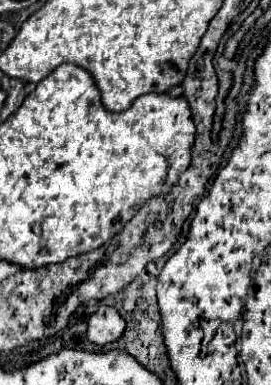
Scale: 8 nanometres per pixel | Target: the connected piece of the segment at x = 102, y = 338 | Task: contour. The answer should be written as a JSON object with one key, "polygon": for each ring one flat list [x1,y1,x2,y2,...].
{"polygon":[[99,306,97,312,93,312,89,316,87,322,87,338,97,344,97,346,105,346,109,342,115,342,123,330,125,330,125,320,121,318,121,314,111,308,111,306]]}

